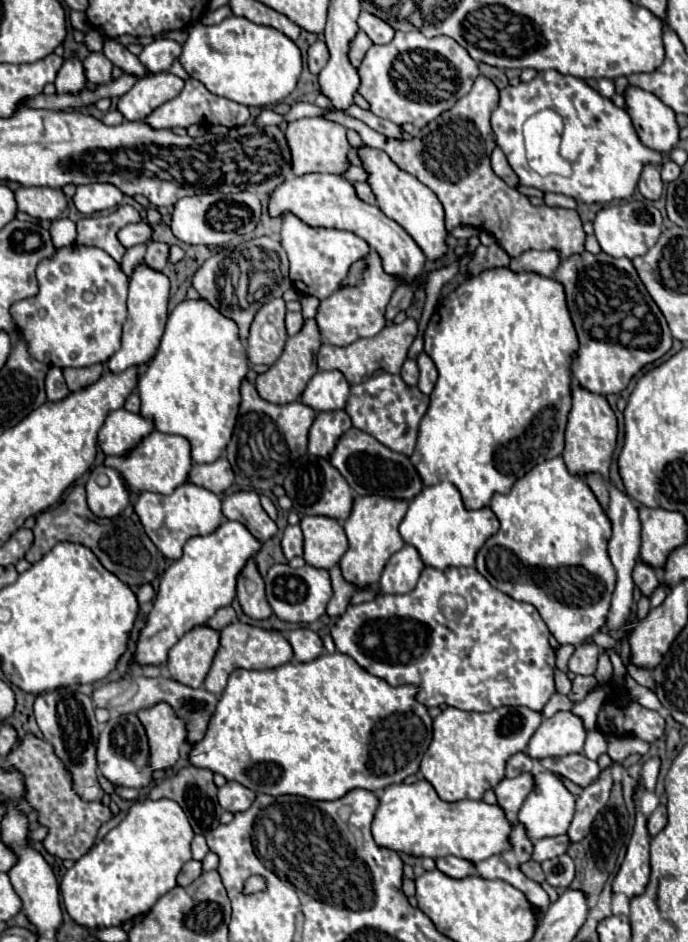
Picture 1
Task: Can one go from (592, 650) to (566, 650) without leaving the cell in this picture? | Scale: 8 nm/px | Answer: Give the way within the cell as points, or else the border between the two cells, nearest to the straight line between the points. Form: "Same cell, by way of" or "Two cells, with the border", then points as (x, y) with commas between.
Two cells, with the border (569, 673), (568, 662), (571, 658), (571, 655), (575, 652), (576, 646)

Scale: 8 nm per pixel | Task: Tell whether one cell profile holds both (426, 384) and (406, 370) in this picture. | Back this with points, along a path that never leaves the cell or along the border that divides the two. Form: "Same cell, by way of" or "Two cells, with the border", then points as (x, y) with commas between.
Two cells, with the border (416, 360), (420, 371), (418, 386)

